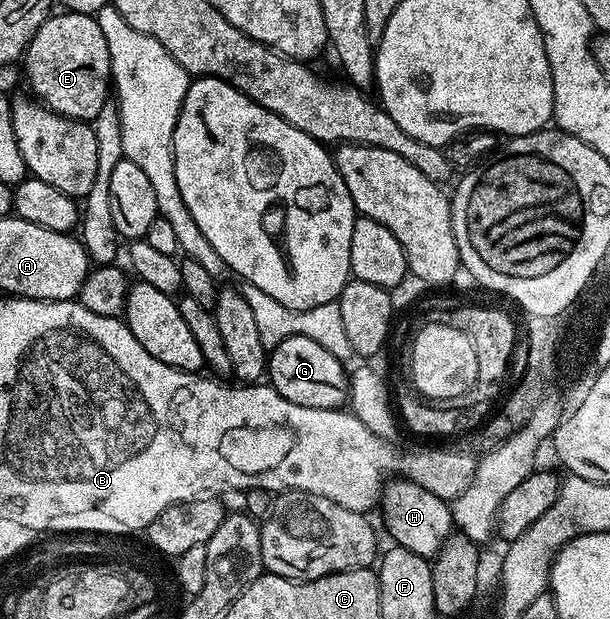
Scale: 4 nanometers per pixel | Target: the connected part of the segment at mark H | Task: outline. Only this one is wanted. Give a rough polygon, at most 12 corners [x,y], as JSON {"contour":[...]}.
{"contour":[[401,477],[380,496],[399,548],[429,559],[453,534],[449,502]]}

